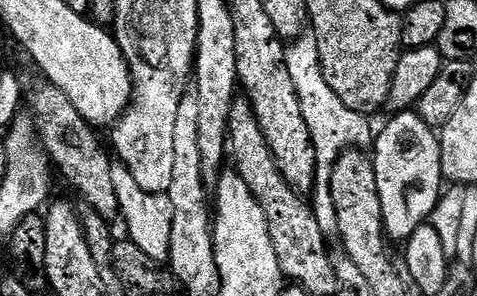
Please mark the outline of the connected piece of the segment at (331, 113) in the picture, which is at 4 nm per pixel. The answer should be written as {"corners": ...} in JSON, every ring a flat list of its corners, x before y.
{"corners":[[300,36,286,47,289,76,293,76,293,88,297,88,297,96,301,100,301,112,305,116,305,124,309,124,311,139,315,145,315,189,309,201,317,216,317,224,321,224,321,232,325,236,338,235,337,212,333,208,331,182,333,164,340,154,352,148,363,148,372,141,373,130,367,123,366,113,350,110,337,98,333,89,322,76,321,60,318,59,318,48,311,36]]}

